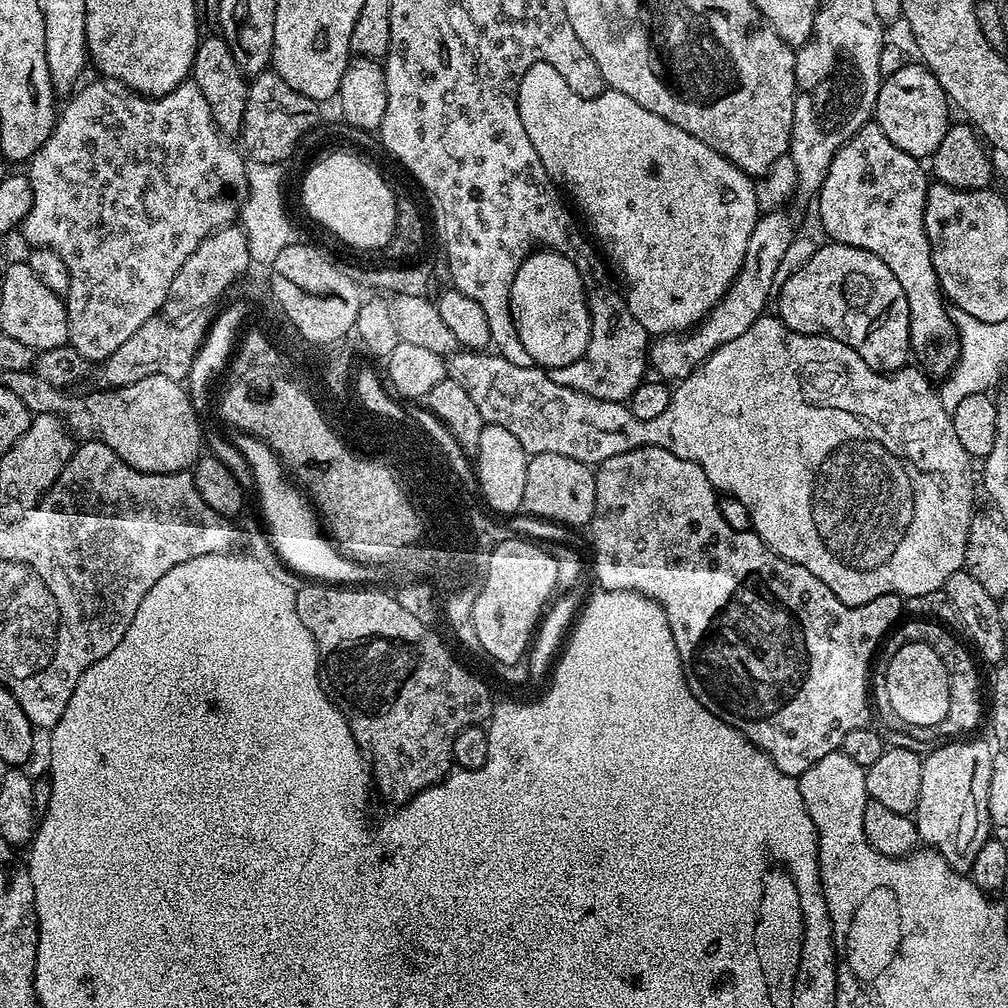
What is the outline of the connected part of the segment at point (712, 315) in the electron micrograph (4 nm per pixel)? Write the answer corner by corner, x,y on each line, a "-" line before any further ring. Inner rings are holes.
772,210
761,215
750,234
750,242
746,242
746,258
742,258
742,266
738,270
736,280
728,287
726,295
687,334
661,336
651,341
650,368
661,381
679,382
686,379
709,356
726,346
726,342
734,342
734,338
746,334
746,330
750,330
750,326
754,326
754,322
765,315
767,308
764,307
767,306
768,299
770,304
777,287
774,273
782,263
793,238
792,220
784,210

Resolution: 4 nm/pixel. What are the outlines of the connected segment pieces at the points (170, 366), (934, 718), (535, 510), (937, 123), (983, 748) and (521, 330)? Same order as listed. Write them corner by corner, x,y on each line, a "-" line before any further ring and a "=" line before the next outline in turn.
163,315
151,316
114,354
110,354
99,365
100,380
105,384
105,389
115,390
130,386
138,382
139,379
149,378
150,375
165,375
166,378
179,382
187,381
191,373
191,364
199,352
201,344
205,340
206,324
200,320
192,320
183,328
180,324
171,324
168,320
163,320
=
907,644
902,646
893,656
887,657
888,669
884,672
884,692
892,699
892,712
900,716
904,724
941,724
948,719
950,710
950,690
952,682
950,669
942,662
942,658
928,644
=
538,454
532,456
528,465
524,467
524,489
520,491
520,499
523,511
533,517
556,521
565,526
591,525
592,514
596,505
596,478
593,469
574,458
566,458
566,454
=
905,62
902,70
883,77
878,90
878,98
876,99
874,123
884,131
886,138
890,138
890,142
894,142
894,146
898,146
898,150
902,150
906,154
917,158
928,158
931,157
934,150
938,150
938,142
942,142
942,138
948,129
950,123
950,117
948,117
950,101
945,96
942,86
936,80
934,73
928,71
923,63
915,63
=
976,738
961,739
964,740
961,744
944,744
941,748
934,749
929,756
923,757
922,791
918,793
918,806
914,813
916,829
927,847
942,853
950,862
957,862
956,860
962,859
964,855
969,855
970,849
977,843
976,835
980,832
980,823
985,823
988,811
990,766
994,752
982,741
972,739
=
551,250
529,252
510,286
510,314
533,365
545,370
565,368
586,354
592,323
584,280
571,256

